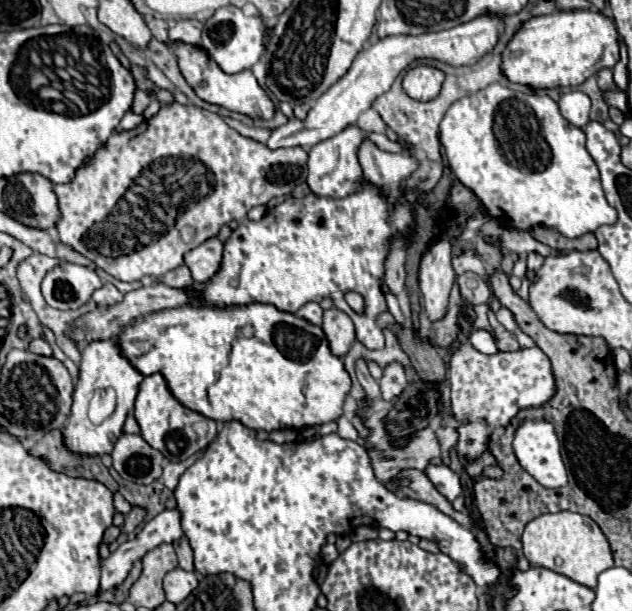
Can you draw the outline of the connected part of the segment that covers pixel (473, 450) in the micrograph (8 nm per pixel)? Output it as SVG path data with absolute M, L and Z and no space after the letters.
M461 344L449 362L449 384L455 418L467 418L467 424L459 428L459 434L465 436L469 460L483 452L485 440L493 434L493 430L507 426L519 408L541 406L555 394L551 362L537 346L487 356L477 352L471 344Z

